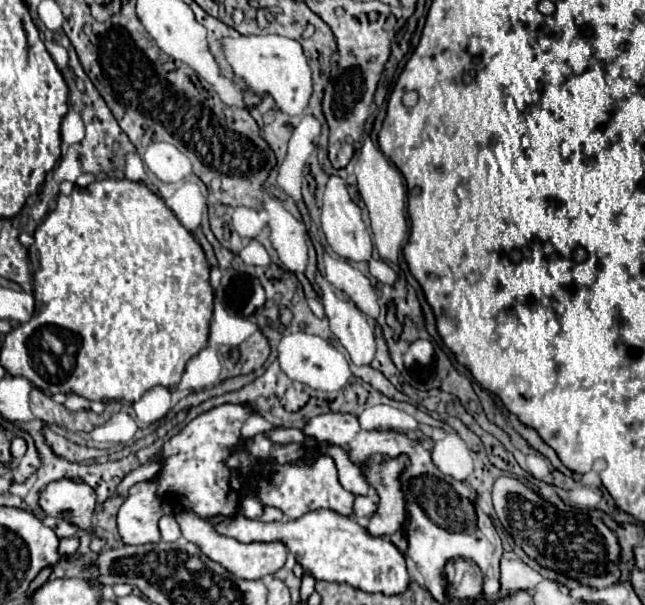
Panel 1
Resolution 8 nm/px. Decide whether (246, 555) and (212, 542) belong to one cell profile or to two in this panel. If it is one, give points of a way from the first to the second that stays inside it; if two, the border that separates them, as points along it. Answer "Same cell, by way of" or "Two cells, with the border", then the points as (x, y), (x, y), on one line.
Same cell, by way of (230, 547)

